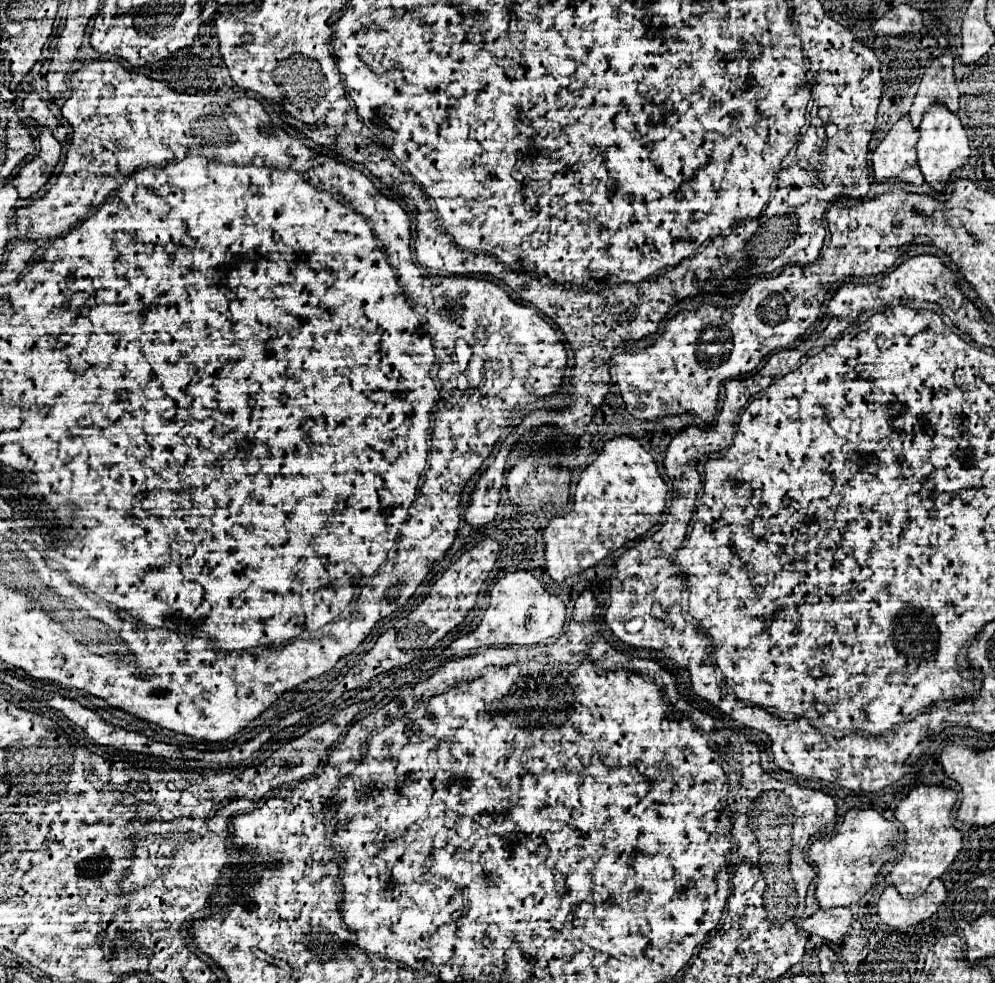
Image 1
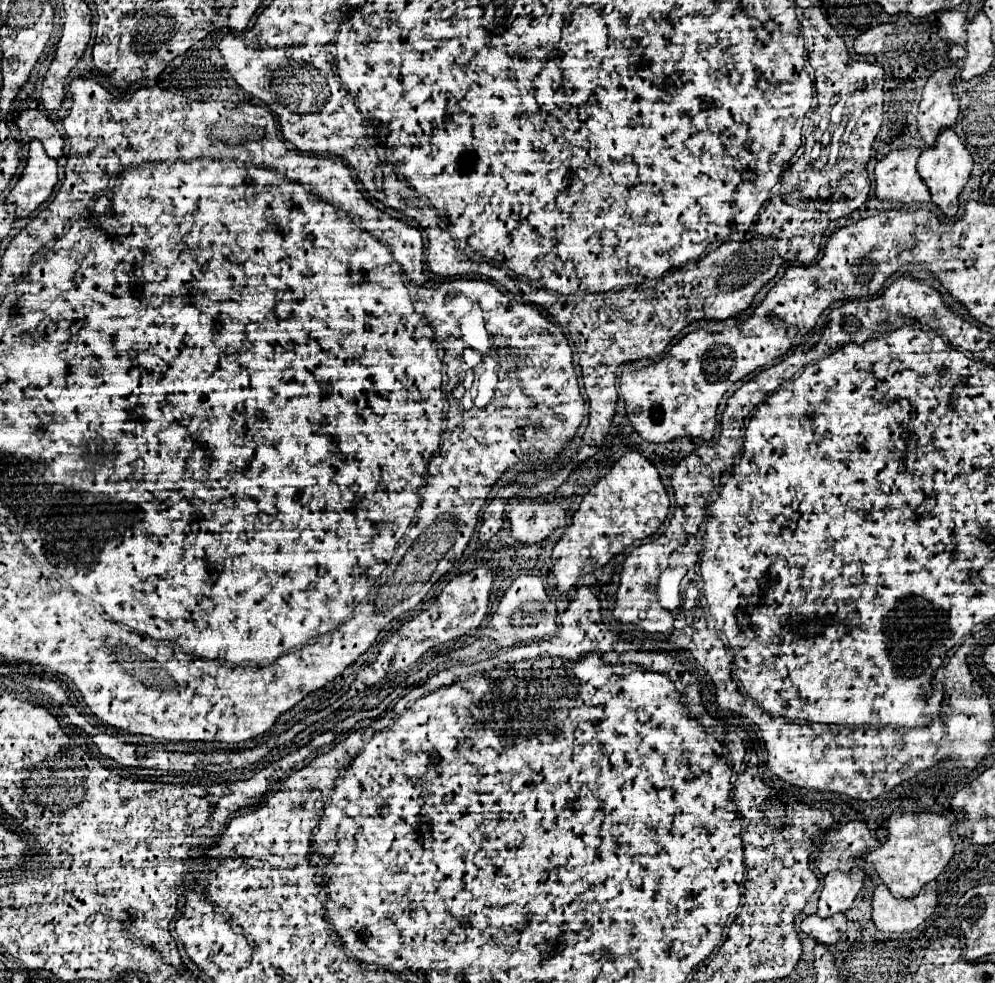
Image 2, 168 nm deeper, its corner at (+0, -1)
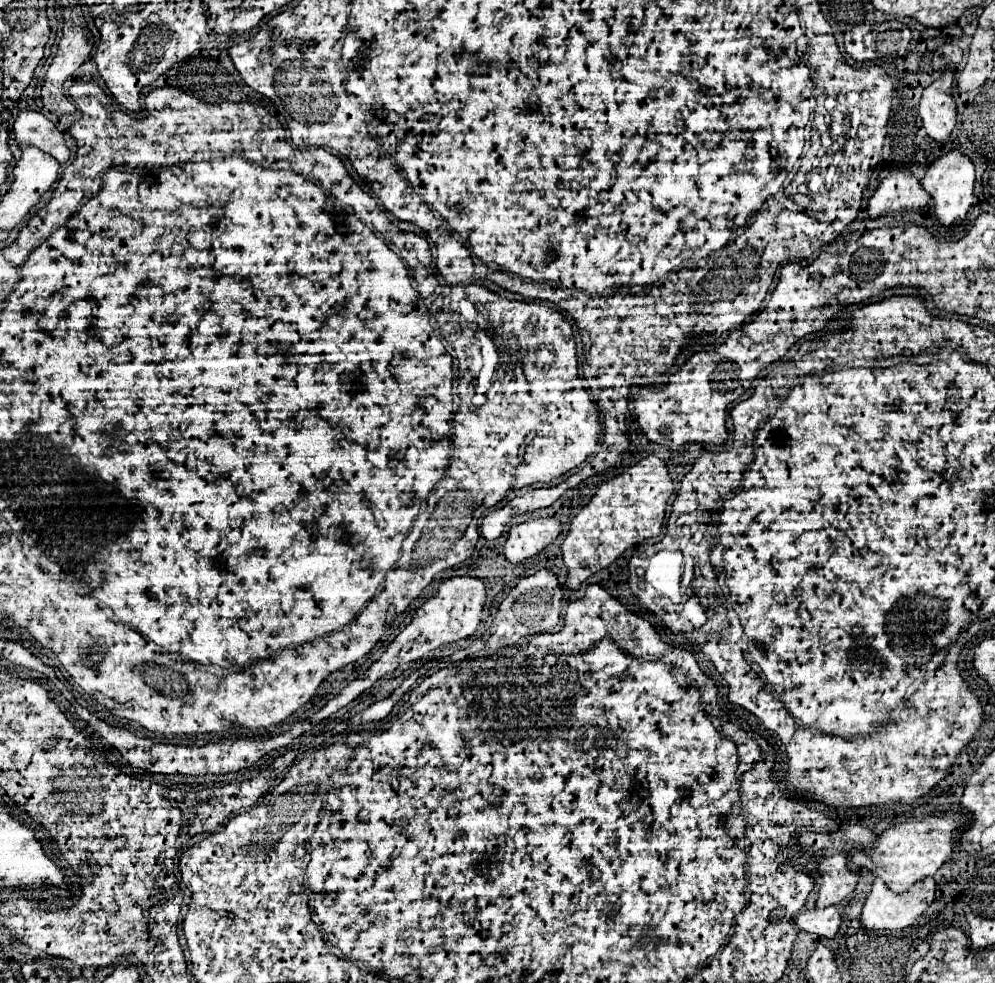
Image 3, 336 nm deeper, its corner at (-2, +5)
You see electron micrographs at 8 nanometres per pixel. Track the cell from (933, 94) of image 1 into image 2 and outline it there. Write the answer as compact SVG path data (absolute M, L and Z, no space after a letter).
M955 66L941 68L931 74L923 88L917 126L927 146L933 146L937 134L943 128L951 128L959 116L959 98L953 92L955 72L957 72Z

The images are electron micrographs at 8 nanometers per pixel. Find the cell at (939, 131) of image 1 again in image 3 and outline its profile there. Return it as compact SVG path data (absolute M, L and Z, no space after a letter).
M951 150L949 154L935 160L929 168L925 178L921 180L923 190L933 198L935 202L935 216L939 218L941 226L953 226L961 224L967 218L967 212L973 204L973 186L975 186L975 168L971 160L961 154L959 150Z

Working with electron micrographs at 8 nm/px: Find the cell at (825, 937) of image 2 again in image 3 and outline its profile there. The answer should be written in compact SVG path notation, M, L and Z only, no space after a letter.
M829 906L823 910L815 908L815 910L801 912L795 918L795 924L805 932L811 932L811 934L817 934L823 938L833 938L841 926L841 916L835 906Z

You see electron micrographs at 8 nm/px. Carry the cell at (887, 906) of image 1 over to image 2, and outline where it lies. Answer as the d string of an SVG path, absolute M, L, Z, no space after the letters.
M885 884L873 892L873 922L881 932L909 932L925 922L937 906L937 892L921 892L915 898L899 900Z

